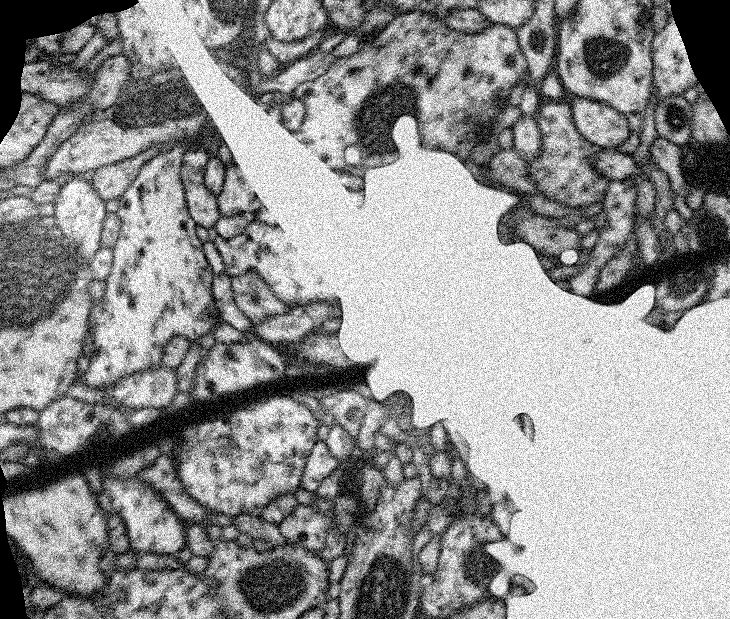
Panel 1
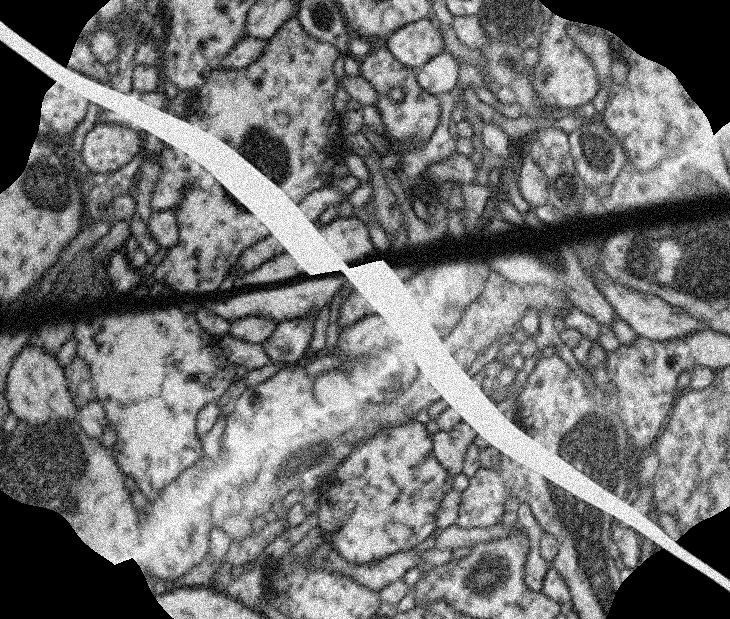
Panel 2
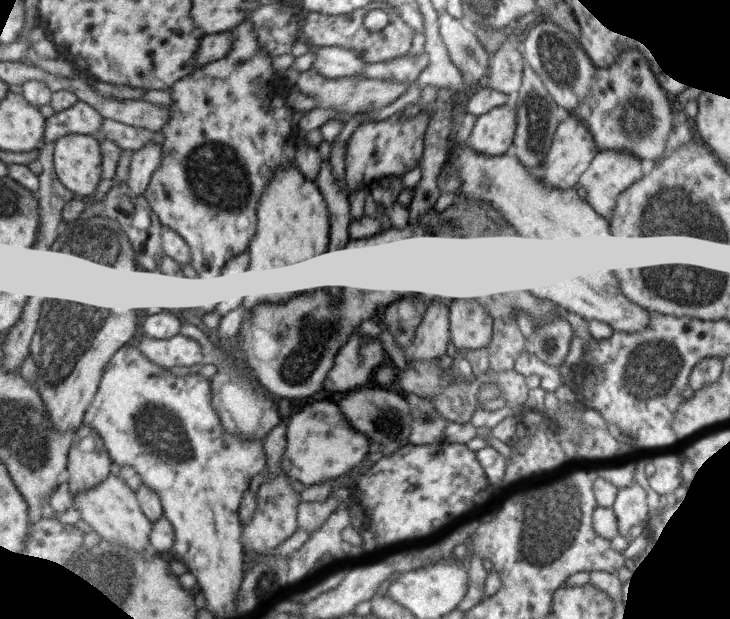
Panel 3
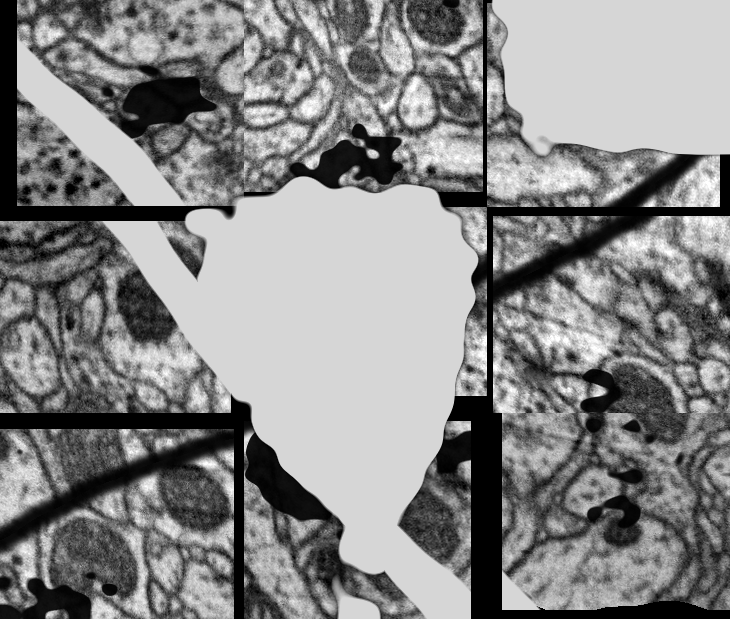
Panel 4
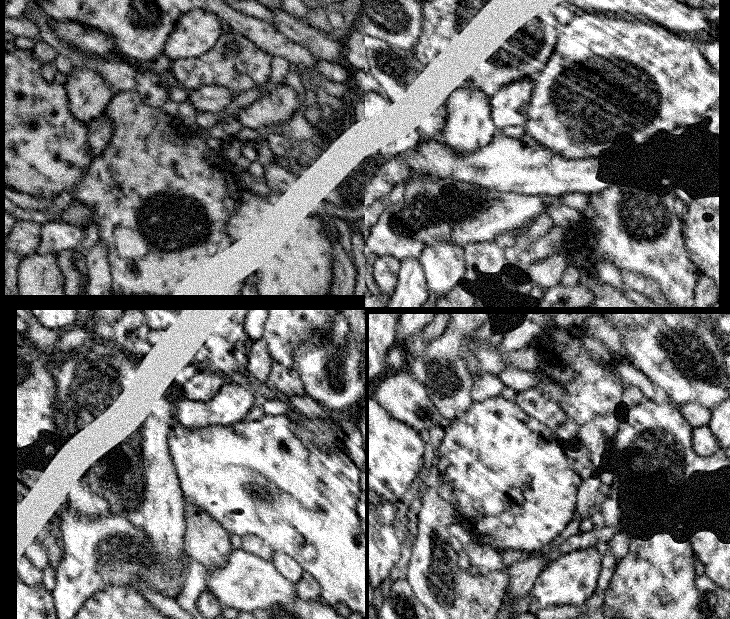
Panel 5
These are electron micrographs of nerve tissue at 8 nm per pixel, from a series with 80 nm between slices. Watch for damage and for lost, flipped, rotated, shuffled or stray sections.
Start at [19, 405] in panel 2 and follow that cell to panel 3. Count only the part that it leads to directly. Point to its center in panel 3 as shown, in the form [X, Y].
[112, 510]

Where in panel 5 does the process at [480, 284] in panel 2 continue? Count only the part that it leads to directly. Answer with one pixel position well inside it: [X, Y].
[444, 264]

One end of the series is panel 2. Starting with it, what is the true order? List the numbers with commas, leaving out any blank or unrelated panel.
2, 1, 5, 3, 4

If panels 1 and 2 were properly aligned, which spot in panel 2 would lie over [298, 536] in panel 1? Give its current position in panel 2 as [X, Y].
[476, 516]

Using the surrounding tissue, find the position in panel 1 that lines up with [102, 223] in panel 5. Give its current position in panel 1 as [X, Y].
[377, 52]

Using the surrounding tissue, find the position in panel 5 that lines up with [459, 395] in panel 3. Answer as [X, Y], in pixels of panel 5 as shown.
[466, 346]

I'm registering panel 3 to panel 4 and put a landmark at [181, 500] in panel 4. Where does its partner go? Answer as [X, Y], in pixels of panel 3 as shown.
[144, 430]

